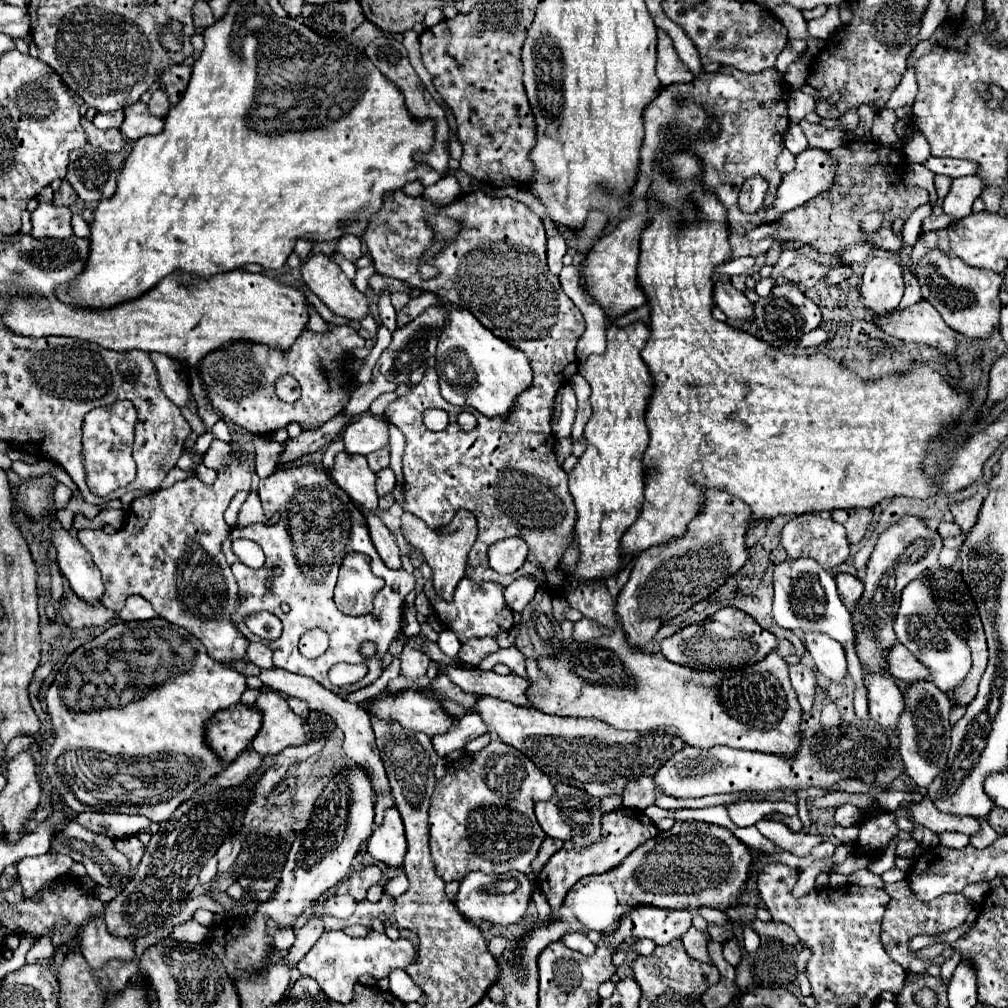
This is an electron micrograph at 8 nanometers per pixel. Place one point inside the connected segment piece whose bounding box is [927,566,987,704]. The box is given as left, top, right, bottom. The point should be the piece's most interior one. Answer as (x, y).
(952, 594)

